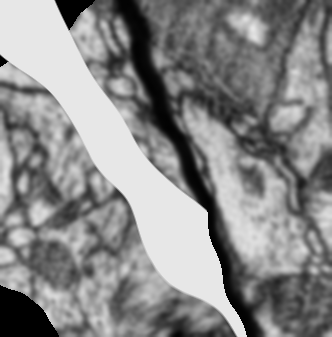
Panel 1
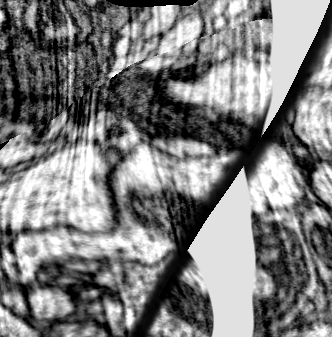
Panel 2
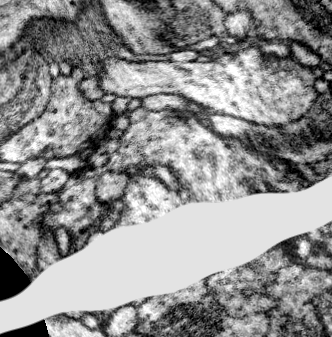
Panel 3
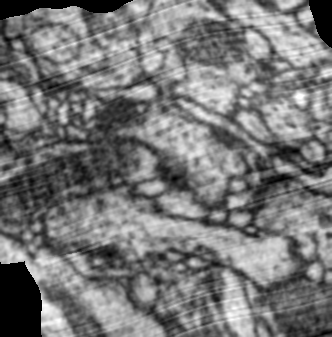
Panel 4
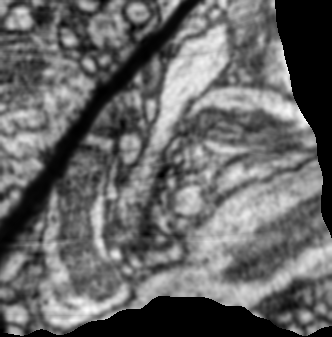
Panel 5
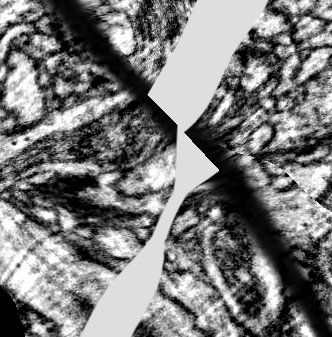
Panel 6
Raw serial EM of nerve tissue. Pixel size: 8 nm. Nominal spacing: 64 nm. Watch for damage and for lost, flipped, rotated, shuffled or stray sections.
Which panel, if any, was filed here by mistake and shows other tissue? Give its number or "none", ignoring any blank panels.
2

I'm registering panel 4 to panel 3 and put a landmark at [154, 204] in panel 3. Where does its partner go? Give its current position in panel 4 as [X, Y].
[205, 90]

